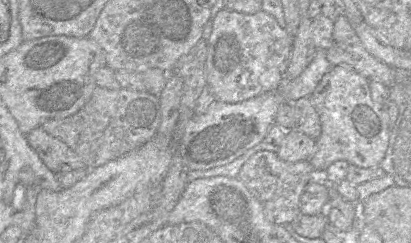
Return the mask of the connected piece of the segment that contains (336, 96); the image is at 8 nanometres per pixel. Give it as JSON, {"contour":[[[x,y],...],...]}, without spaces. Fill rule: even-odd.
{"contour":[[[333,66],[310,96],[321,124],[314,154],[308,160],[317,177],[336,161],[347,161],[360,168],[374,168],[383,160],[389,142],[390,123],[383,104],[372,100],[369,81],[351,68]]]}

